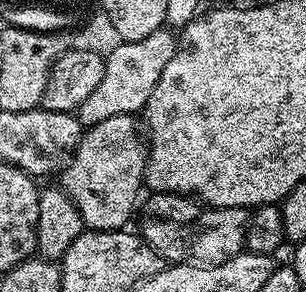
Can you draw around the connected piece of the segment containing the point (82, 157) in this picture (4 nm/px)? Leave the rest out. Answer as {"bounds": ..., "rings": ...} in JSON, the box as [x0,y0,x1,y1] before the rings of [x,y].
{"bounds":[57,115,148,231],"rings":[[[133,115],[105,117],[105,121],[88,127],[82,132],[82,139],[75,149],[75,154],[63,167],[57,183],[73,201],[73,205],[77,205],[86,230],[121,231],[130,224],[127,222],[130,221],[131,214],[135,211],[135,202],[139,199],[139,190],[144,190],[145,187],[147,148],[148,144],[141,134],[140,124],[137,122],[136,116]]]}

